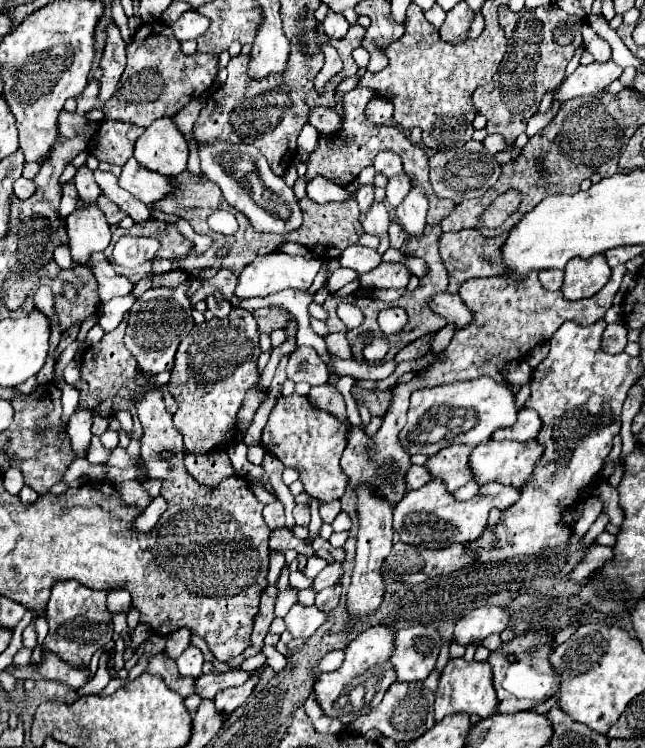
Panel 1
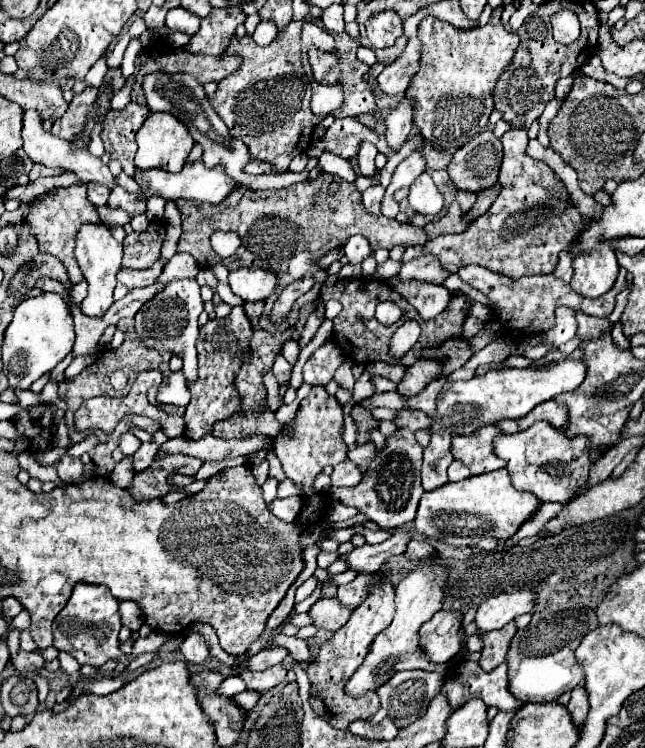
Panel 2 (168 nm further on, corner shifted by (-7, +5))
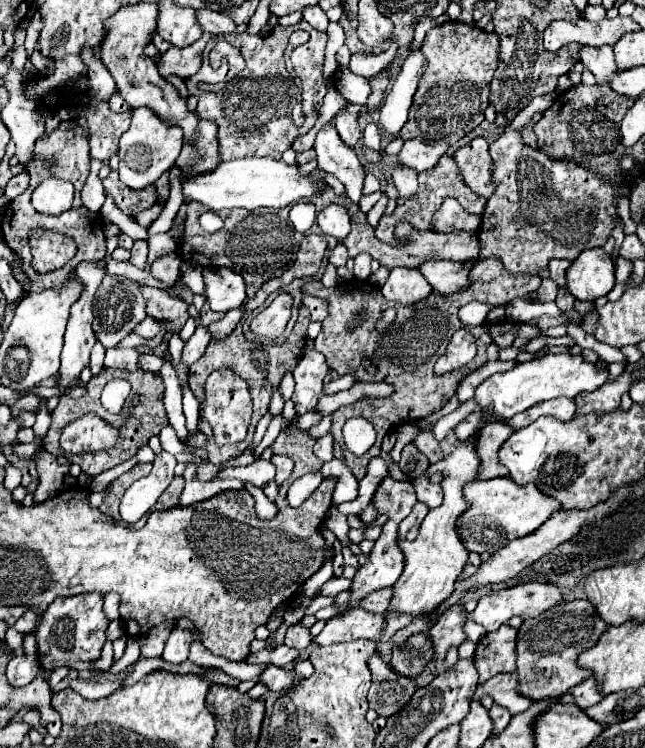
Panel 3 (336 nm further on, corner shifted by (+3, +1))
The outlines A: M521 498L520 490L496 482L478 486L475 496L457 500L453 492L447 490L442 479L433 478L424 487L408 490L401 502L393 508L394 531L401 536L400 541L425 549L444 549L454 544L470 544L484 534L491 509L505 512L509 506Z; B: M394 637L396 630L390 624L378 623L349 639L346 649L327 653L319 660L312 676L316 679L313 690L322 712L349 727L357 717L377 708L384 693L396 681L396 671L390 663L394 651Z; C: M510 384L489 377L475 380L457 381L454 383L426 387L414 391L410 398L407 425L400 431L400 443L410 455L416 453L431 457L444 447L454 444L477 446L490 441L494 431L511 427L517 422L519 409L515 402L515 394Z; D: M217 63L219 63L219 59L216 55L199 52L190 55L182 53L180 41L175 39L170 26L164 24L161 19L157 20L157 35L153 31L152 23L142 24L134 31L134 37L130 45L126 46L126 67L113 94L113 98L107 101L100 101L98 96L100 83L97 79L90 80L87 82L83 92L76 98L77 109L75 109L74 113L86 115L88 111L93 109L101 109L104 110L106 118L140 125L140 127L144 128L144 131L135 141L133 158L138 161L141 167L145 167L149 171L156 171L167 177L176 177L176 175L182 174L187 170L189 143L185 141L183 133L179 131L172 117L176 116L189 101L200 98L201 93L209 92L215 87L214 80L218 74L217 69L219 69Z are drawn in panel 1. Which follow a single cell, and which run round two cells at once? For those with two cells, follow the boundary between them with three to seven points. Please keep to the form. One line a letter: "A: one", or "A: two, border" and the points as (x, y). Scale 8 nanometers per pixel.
A: one
B: two, border (344, 650), (342, 663), (334, 670), (323, 672), (316, 679)
C: one
D: two, border (171, 118), (169, 116), (161, 116), (144, 128)

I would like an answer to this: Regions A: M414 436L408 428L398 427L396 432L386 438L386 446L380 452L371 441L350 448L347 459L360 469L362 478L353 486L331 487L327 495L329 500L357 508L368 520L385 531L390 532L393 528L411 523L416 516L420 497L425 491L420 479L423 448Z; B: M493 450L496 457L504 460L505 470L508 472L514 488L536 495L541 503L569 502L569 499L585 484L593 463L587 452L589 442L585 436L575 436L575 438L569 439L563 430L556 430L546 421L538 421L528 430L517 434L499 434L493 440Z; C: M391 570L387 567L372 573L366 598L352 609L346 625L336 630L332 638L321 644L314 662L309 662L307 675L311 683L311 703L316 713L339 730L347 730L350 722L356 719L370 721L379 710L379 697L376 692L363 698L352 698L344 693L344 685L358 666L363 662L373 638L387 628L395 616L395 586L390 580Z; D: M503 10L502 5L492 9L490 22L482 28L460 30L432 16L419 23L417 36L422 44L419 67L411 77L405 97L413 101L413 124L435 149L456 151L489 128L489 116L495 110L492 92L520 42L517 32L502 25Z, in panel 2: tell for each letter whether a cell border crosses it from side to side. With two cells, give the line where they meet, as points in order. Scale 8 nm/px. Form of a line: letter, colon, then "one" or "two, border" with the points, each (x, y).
A: one
B: one
C: one
D: one

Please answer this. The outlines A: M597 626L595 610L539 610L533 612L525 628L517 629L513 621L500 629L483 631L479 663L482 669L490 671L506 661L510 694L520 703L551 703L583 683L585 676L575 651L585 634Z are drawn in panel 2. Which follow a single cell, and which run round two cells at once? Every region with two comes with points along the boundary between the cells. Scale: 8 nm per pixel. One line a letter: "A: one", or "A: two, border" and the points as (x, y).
A: two, border (517, 629), (507, 647), (505, 660)

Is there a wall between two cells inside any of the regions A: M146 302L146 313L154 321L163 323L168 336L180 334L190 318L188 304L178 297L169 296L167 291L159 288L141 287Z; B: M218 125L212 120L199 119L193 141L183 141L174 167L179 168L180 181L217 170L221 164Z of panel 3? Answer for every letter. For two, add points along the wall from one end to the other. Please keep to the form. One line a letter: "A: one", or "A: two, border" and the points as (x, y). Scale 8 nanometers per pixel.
A: one
B: one

